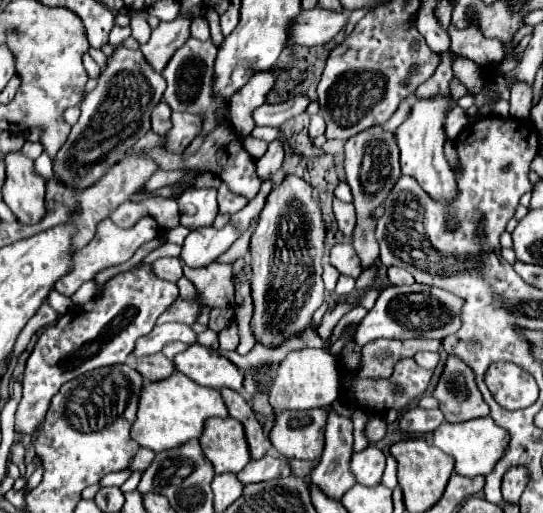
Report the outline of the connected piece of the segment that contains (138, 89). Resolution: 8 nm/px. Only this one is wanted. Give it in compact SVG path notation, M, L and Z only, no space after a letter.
M123 45L117 47L113 55L107 57L107 65L97 79L97 87L85 95L81 117L71 127L67 141L53 159L55 177L75 191L83 191L97 183L107 169L135 147L139 135L145 135L151 129L151 111L161 101L163 91L163 77L147 65L141 51L131 51Z

